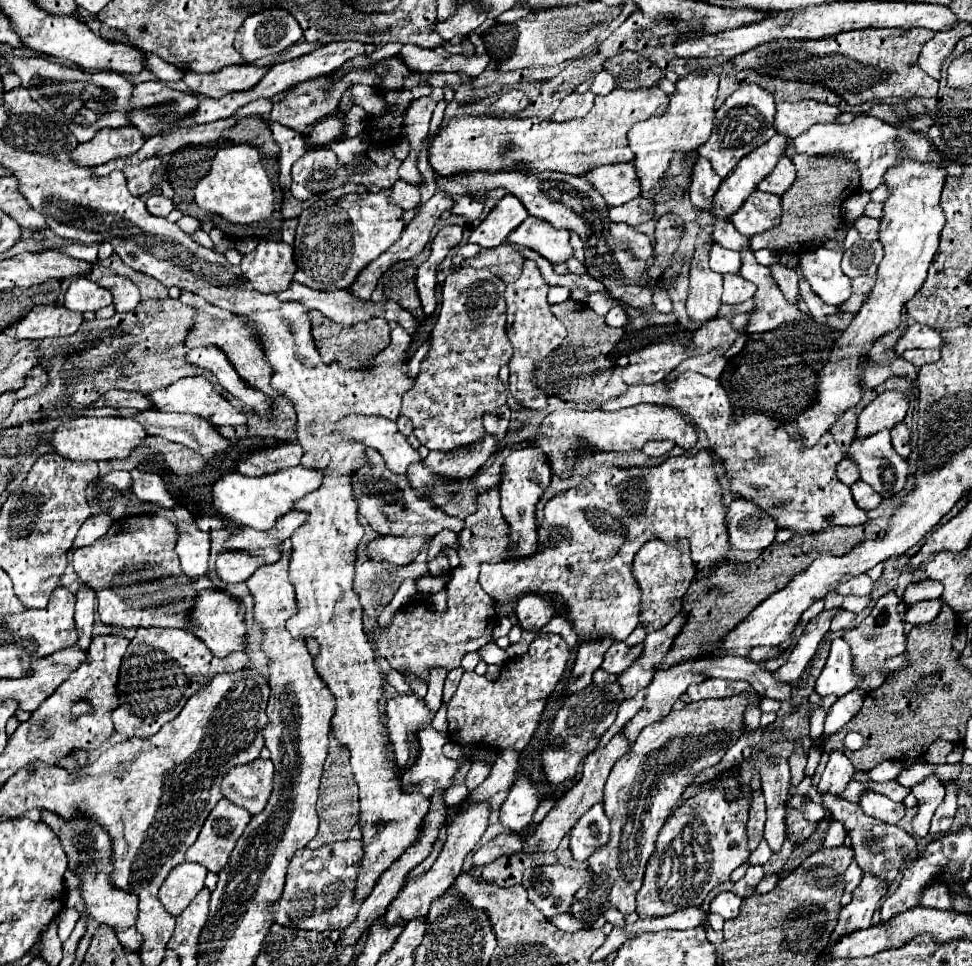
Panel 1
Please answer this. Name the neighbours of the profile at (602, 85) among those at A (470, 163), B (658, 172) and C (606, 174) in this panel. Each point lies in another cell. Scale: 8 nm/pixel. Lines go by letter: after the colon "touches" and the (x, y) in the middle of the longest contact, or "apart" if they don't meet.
A: touches (605, 94)
B: apart
C: apart

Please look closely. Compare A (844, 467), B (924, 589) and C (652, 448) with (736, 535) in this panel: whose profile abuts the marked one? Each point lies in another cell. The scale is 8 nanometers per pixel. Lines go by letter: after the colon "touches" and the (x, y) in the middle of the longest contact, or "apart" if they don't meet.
A: apart
B: apart
C: apart

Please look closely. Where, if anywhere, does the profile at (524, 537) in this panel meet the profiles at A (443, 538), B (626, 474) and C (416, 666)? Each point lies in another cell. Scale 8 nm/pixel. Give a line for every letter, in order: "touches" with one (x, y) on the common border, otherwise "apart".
A: apart
B: touches (535, 551)
C: touches (506, 521)

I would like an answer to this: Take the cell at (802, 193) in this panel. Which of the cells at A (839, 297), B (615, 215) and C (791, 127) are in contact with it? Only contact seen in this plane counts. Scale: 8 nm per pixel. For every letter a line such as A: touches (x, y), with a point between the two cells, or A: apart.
A: touches (811, 249)
B: apart
C: apart

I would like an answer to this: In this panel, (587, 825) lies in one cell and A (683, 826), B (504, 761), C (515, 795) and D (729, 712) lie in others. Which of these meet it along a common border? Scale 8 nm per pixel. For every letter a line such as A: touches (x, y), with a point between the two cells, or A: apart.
A: apart
B: apart
C: apart
D: touches (608, 834)

